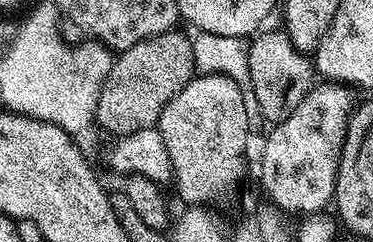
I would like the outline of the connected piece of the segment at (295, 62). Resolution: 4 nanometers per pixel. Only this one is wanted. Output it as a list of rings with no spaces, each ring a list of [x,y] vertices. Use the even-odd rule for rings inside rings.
[[[281,28],[269,29],[259,32],[249,42],[246,54],[248,55],[250,90],[253,91],[256,103],[260,107],[262,121],[266,123],[270,121],[269,124],[275,126],[284,119],[288,119],[288,115],[292,115],[292,111],[300,107],[302,100],[314,88],[316,70],[311,58],[297,52]]]

